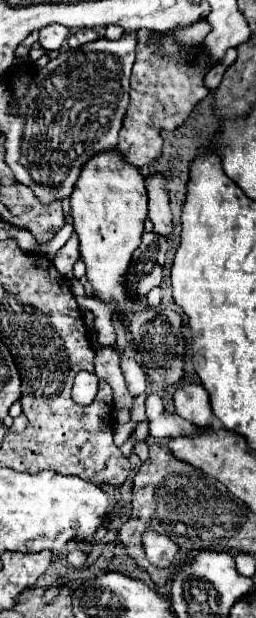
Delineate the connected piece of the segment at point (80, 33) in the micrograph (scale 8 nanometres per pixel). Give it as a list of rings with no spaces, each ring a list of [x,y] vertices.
[[[75,30],[75,32],[69,34],[69,40],[67,42],[69,42],[71,48],[77,48],[77,46],[83,46],[83,44],[93,42],[97,38],[99,38],[99,34],[95,30]]]

